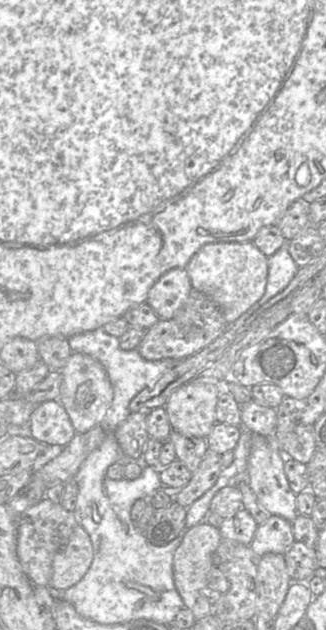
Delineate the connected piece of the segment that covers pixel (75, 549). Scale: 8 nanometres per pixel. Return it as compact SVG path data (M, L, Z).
M79 524L68 544L54 557L51 590L57 594L77 584L89 570L93 557L91 538Z

